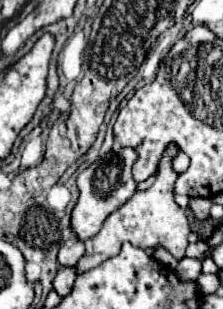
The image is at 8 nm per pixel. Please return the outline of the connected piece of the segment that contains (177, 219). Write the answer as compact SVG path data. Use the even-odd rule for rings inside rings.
M171 147L171 151L167 151L167 155L163 155L161 159L161 165L159 165L159 173L155 177L155 183L145 189L145 191L137 191L127 203L123 203L117 211L113 211L101 231L91 237L91 243L93 243L93 251L91 253L85 253L75 269L77 273L85 273L93 267L97 267L99 263L103 263L105 259L109 259L111 255L117 255L119 253L119 247L129 241L133 247L151 247L151 249L157 249L157 247L163 247L167 249L175 259L183 259L185 257L185 249L187 249L187 235L191 233L189 231L189 223L187 223L187 217L185 217L185 211L173 201L173 183L177 179L177 173L171 169L171 159L175 157L179 149L177 147Z

